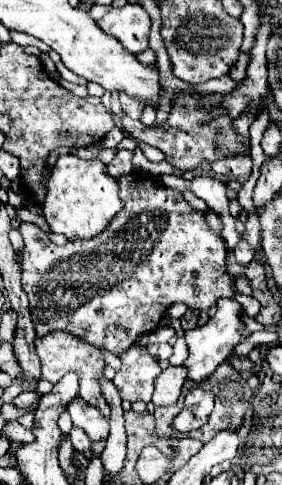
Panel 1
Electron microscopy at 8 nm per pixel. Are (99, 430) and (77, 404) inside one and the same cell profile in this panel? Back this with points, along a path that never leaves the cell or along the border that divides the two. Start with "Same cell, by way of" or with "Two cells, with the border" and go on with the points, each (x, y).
Same cell, by way of (87, 424)

